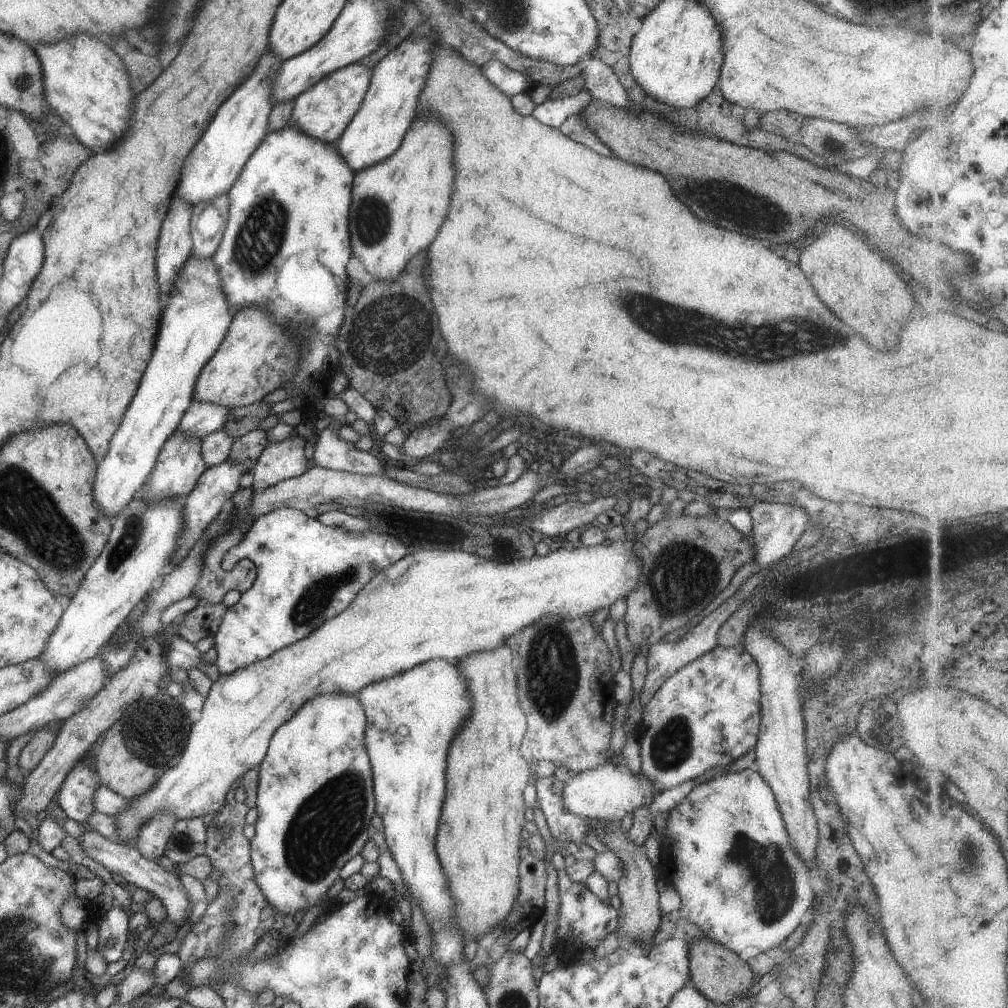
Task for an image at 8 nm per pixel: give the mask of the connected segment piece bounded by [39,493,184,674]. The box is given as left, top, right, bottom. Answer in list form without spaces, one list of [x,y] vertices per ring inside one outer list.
[[[140,494],[111,519],[111,532],[102,552],[84,576],[39,658],[46,670],[60,674],[102,652],[102,646],[145,599],[170,564],[184,526],[182,498],[168,498],[160,504],[142,502]]]

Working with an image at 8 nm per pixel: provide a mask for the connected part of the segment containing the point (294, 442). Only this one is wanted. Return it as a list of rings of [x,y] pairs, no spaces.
[[[297,434],[280,442],[267,444],[251,471],[254,492],[263,492],[280,481],[304,474],[308,470],[304,456],[306,443],[307,440]]]

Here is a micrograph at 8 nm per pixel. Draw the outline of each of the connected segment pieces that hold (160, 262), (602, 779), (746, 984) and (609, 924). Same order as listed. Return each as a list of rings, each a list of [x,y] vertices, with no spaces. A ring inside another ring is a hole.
[[[174,195],[169,204],[168,214],[162,222],[156,252],[156,278],[164,304],[167,297],[174,292],[174,278],[178,276],[178,270],[191,256],[192,207],[190,202],[184,202],[182,198]]]
[[[608,760],[604,766],[584,770],[569,779],[562,788],[564,808],[580,818],[618,822],[638,808],[649,807],[660,790],[646,776],[642,776],[642,772],[634,774],[624,763],[613,764],[612,760]]]
[[[700,938],[700,940],[689,939],[689,978],[698,992],[701,992],[711,1003],[711,1005],[729,1006],[735,1000],[744,998],[750,988],[755,984],[754,973],[748,963],[738,956],[737,953],[728,950],[724,945]]]
[[[556,852],[553,855],[553,864],[558,871],[558,944],[561,947],[566,944],[576,944],[580,950],[587,948],[592,952],[598,948],[598,944],[617,929],[618,910],[612,905],[602,902],[592,894],[583,882],[572,882],[564,868],[563,856]]]

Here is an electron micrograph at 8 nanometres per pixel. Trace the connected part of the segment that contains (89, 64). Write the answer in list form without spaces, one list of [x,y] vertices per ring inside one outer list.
[[[72,34],[56,44],[33,46],[42,64],[47,104],[70,126],[79,142],[94,152],[108,148],[128,128],[134,98],[124,61],[108,46],[108,40],[96,40],[88,34]]]

